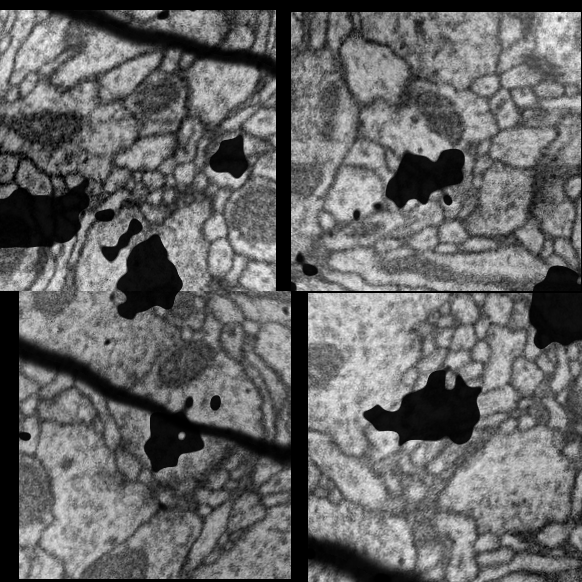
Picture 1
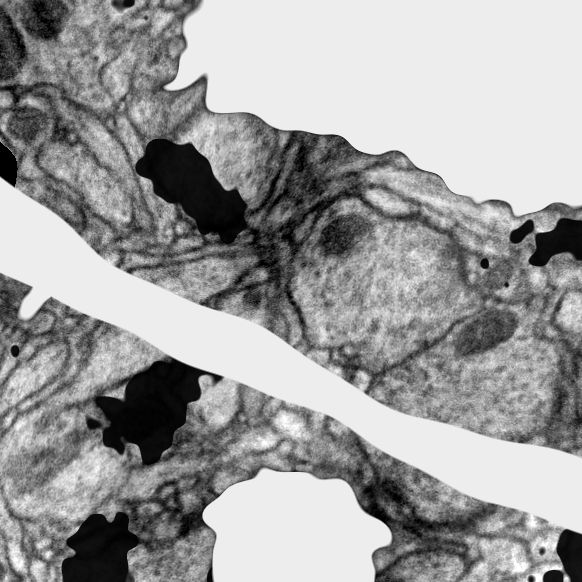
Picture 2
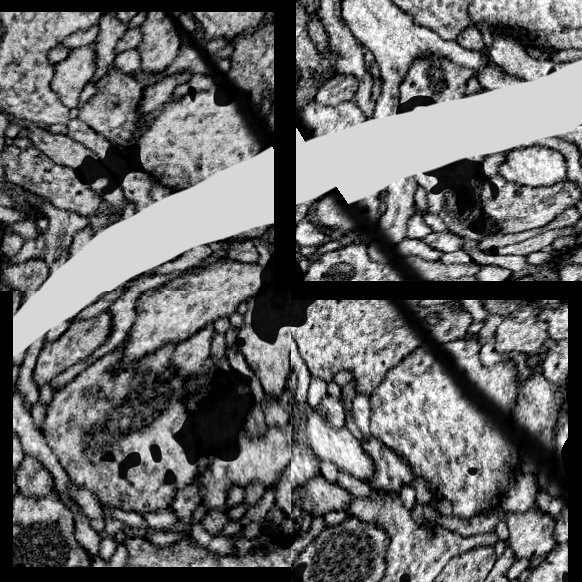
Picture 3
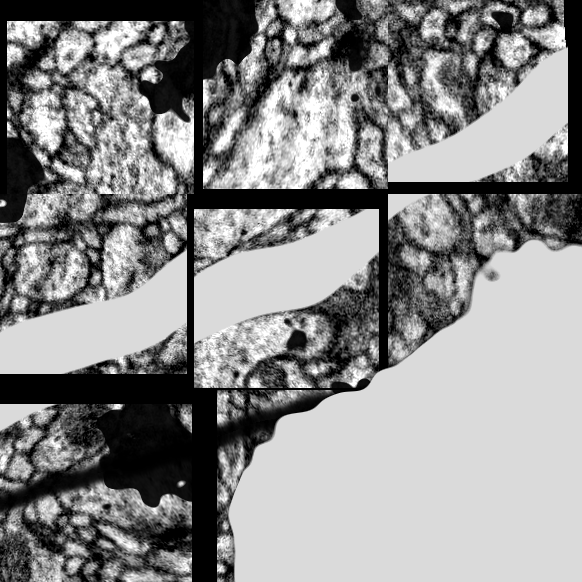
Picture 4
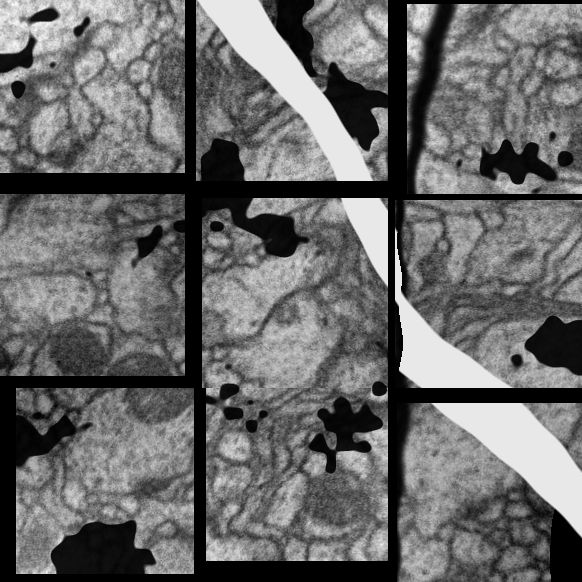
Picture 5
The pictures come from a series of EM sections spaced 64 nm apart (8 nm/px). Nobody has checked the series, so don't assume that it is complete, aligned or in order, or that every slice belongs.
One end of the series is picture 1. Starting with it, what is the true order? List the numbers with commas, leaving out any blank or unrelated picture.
1, 2, 3, 4, 5

